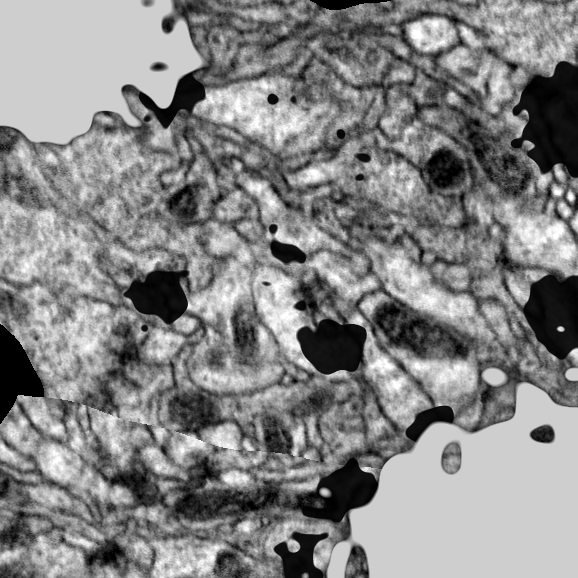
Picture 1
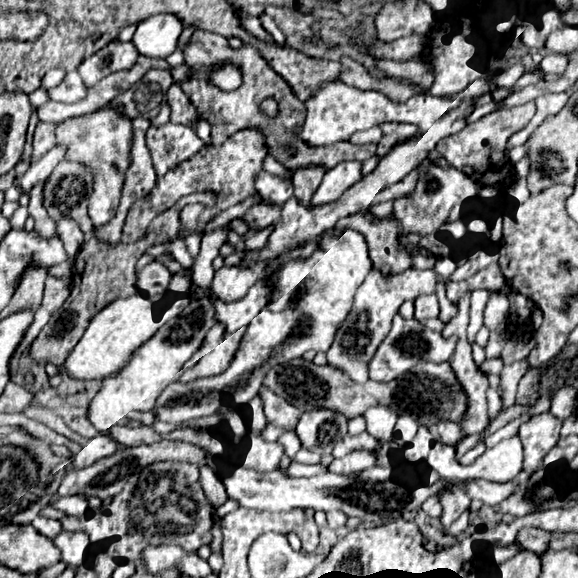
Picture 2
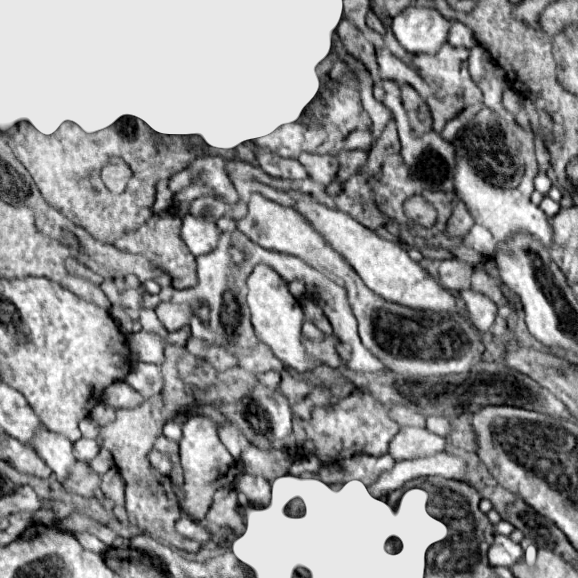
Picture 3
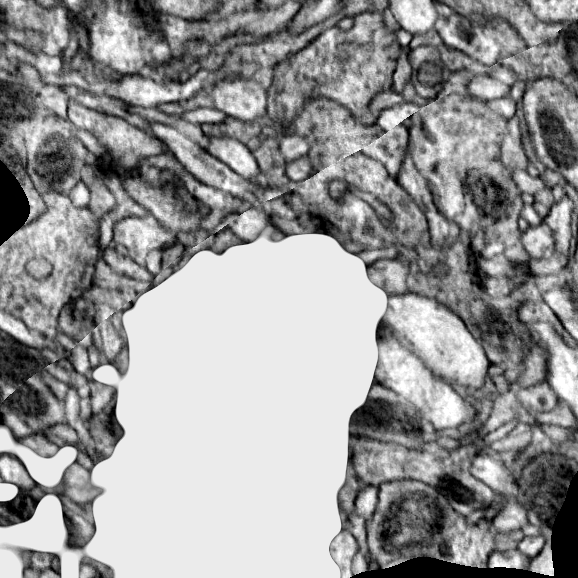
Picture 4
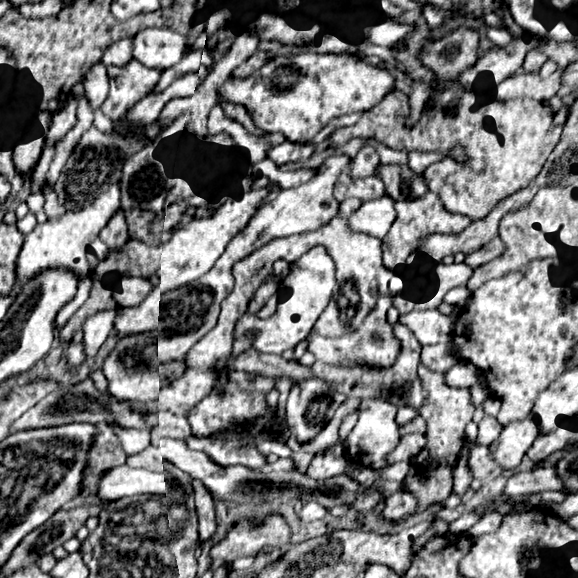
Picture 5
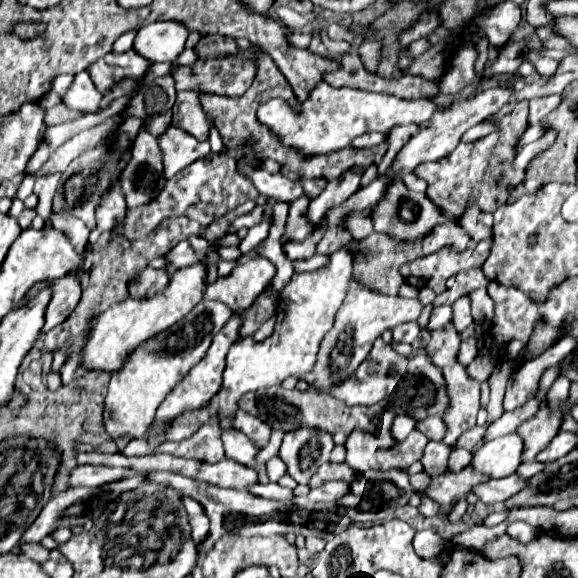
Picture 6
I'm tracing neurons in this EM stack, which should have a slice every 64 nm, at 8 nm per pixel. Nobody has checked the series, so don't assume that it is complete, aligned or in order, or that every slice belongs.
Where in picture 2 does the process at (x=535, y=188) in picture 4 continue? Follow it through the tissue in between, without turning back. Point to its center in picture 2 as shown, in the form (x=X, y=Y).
(x=39, y=172)

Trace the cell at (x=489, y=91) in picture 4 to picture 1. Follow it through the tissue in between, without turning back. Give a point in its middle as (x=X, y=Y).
(x=499, y=93)

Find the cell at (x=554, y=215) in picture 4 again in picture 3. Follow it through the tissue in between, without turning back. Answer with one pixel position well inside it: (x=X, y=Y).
(x=568, y=253)

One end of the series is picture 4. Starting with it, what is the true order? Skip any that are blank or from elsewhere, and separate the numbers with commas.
4, 2, 6, 1, 5, 3

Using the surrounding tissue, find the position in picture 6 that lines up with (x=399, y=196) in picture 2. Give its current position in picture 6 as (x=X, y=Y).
(x=382, y=220)

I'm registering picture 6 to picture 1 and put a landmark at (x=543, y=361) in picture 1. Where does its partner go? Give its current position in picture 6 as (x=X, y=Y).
(x=45, y=370)

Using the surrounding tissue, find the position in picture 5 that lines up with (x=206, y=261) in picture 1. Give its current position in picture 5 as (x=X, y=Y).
(x=387, y=239)

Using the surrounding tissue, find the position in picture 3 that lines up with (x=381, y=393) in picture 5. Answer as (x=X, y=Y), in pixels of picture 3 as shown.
(x=196, y=411)

